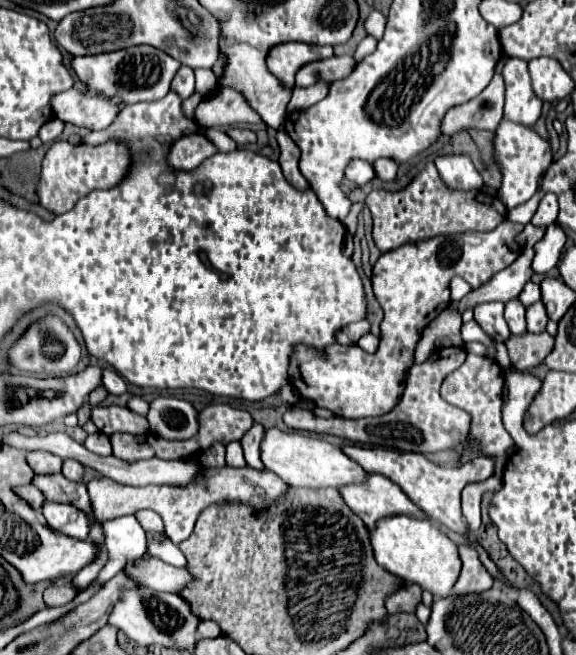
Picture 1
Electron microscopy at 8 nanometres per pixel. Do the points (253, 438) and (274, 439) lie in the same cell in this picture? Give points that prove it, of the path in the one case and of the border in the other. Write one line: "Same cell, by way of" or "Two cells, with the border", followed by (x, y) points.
Two cells, with the border (266, 430), (265, 438), (262, 440), (261, 443), (261, 459), (263, 465), (266, 467), (266, 470)

